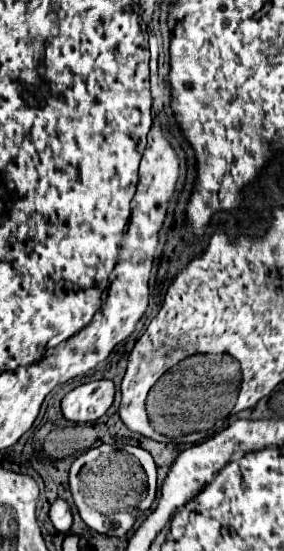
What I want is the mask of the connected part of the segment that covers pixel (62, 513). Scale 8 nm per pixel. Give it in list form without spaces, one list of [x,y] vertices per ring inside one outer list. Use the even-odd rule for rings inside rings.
[[[57,499],[51,505],[49,517],[51,517],[51,523],[55,525],[55,529],[61,531],[61,533],[67,533],[69,527],[71,527],[71,523],[73,523],[73,515],[71,515],[71,509],[69,509],[69,505],[67,505],[65,499]]]

